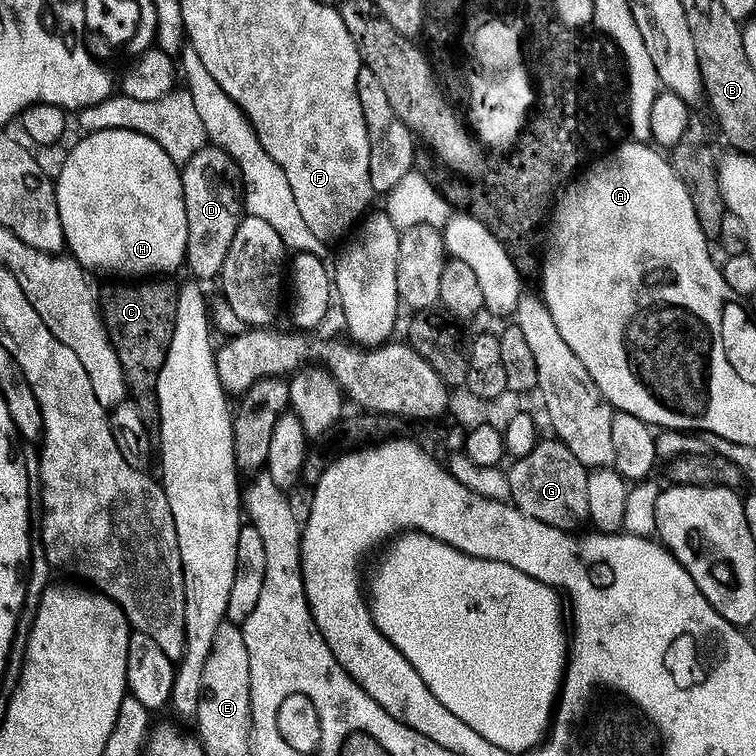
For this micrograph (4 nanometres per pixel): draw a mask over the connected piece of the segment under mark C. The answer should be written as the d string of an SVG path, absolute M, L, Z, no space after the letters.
M152 278L147 281L149 284L116 282L113 288L106 289L104 293L101 291L98 296L100 317L104 319L104 329L108 331L110 342L118 354L118 362L122 362L128 396L144 415L144 425L149 434L160 427L156 387L162 362L166 362L166 350L170 350L176 317L177 289L162 281Z

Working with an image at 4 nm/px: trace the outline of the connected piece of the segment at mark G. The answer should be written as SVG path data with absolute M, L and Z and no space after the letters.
M541 439L529 453L511 461L512 469L506 476L510 486L510 500L530 518L546 522L565 530L576 530L580 523L588 520L586 482L589 469L584 467L561 440Z

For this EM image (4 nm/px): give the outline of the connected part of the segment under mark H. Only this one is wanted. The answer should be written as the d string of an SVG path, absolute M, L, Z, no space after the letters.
M104 130L87 133L67 154L54 183L65 247L85 271L128 278L130 274L160 276L185 263L188 241L185 200L179 165L158 142L136 131Z

